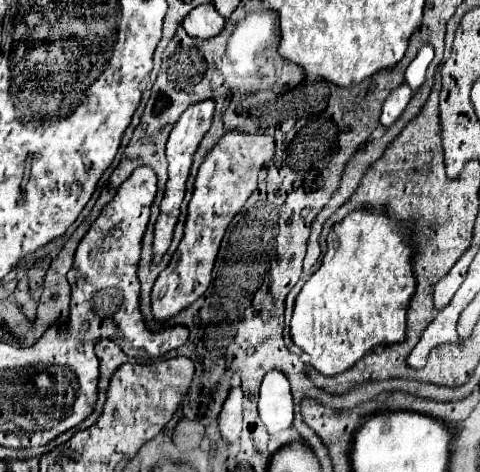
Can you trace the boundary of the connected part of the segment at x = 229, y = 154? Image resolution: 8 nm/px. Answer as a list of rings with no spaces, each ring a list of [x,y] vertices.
[[[232,129],[224,133],[206,153],[194,181],[194,193],[188,203],[188,215],[184,223],[184,237],[178,245],[176,257],[172,259],[170,267],[158,275],[152,287],[150,299],[156,321],[172,319],[176,313],[190,307],[208,289],[212,281],[214,259],[218,255],[226,227],[258,187],[258,173],[268,161],[274,159],[274,151],[274,137]]]

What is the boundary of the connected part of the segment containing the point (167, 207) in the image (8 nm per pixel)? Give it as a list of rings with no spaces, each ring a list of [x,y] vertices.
[[[208,99],[208,101],[202,101],[202,103],[196,103],[196,105],[190,105],[182,117],[178,119],[178,123],[174,125],[170,137],[168,137],[168,143],[166,143],[166,159],[168,159],[168,183],[166,183],[166,189],[164,189],[164,199],[160,203],[160,215],[158,215],[158,221],[154,225],[154,241],[152,241],[152,253],[154,255],[164,255],[170,241],[172,241],[172,231],[174,231],[174,225],[178,221],[178,215],[180,215],[180,203],[184,199],[184,191],[186,191],[186,179],[188,179],[188,173],[190,173],[190,165],[192,165],[192,155],[200,143],[200,139],[204,137],[204,133],[210,129],[210,123],[212,123],[212,115],[214,115],[214,101]]]

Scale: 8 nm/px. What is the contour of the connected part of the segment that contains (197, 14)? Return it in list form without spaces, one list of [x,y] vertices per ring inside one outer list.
[[[204,3],[186,15],[186,19],[182,21],[182,27],[190,37],[210,39],[222,31],[224,19],[220,17],[220,13],[216,13],[212,3]]]

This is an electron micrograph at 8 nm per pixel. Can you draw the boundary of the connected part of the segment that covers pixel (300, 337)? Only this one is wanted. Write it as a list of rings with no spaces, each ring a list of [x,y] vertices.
[[[356,211],[356,213],[350,213],[344,221],[340,221],[328,235],[328,251],[322,259],[322,265],[320,269],[306,281],[306,285],[302,287],[300,295],[296,297],[296,303],[294,303],[294,313],[292,313],[292,323],[290,323],[290,335],[292,335],[292,341],[308,355],[310,359],[310,365],[320,371],[322,375],[338,375],[346,369],[350,369],[358,359],[362,359],[370,349],[374,349],[376,345],[394,345],[394,343],[400,343],[404,341],[404,331],[406,331],[406,311],[408,311],[408,305],[410,305],[410,297],[416,289],[416,279],[414,279],[414,273],[412,273],[412,249],[406,245],[406,239],[404,239],[404,223],[400,227],[400,223],[388,215],[374,215],[374,213],[366,213],[366,211]]]

